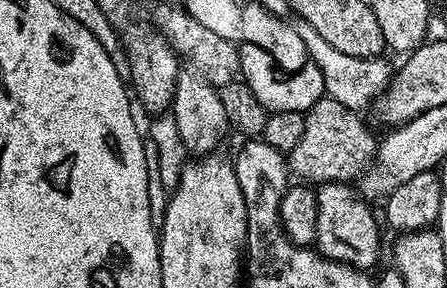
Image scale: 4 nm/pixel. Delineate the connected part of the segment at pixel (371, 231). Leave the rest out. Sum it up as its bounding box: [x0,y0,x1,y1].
[314,183,379,272]

